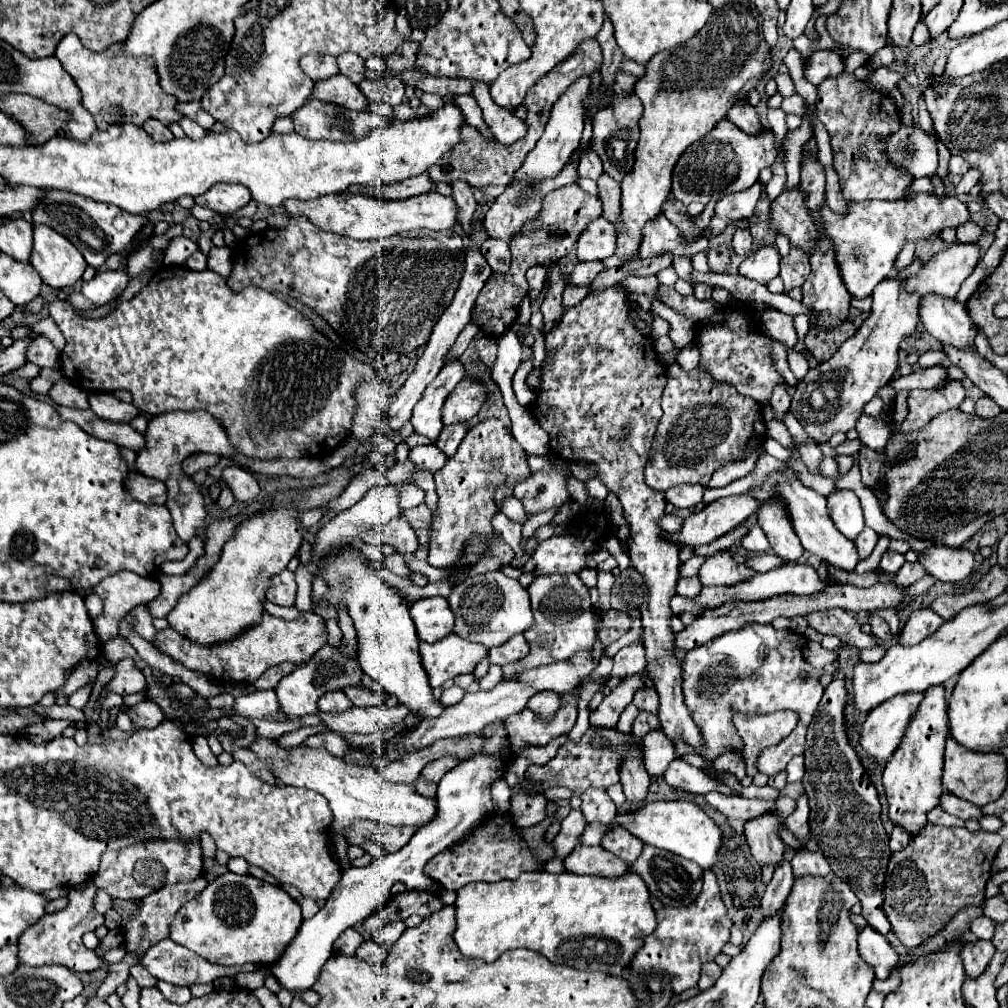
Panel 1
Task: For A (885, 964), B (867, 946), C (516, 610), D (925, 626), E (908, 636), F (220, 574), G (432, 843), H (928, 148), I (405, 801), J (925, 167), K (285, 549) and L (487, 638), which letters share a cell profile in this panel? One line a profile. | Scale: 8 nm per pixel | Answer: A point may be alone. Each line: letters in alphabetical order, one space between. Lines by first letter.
A B
C L
D E
F K
G
H J
I

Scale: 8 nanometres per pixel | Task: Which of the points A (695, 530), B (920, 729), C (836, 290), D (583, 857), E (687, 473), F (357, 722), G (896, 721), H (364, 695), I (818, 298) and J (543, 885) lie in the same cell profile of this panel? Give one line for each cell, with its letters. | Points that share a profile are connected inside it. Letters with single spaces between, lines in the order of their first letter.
A
B
C I
D
E
F
G
H
J

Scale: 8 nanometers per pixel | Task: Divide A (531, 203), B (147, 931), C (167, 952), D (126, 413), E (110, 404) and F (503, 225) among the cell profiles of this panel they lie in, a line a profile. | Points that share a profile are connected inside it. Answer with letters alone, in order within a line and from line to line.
A F
B
C
D E

